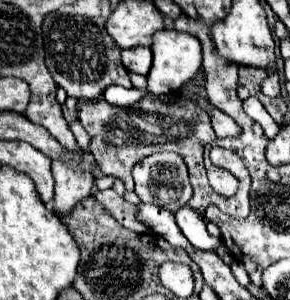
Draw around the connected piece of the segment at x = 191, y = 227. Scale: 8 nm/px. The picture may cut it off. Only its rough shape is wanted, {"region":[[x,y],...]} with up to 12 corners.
{"region":[[186,206],[176,212],[182,234],[200,250],[222,244],[204,218]]}

